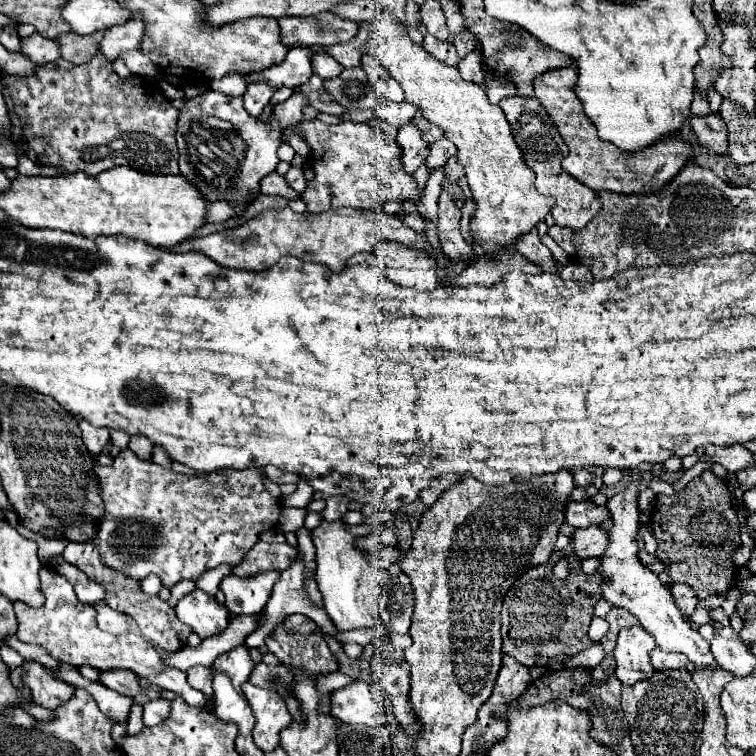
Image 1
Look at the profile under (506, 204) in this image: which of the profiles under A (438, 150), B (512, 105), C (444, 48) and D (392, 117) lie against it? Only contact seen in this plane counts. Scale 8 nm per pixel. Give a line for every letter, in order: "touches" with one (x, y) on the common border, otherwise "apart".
A: touches (452, 142)
B: touches (524, 158)
C: touches (437, 58)
D: touches (412, 102)

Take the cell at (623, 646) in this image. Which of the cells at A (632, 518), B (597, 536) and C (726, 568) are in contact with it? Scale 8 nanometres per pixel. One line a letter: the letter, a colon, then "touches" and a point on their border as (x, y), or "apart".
A: touches (648, 632)
B: apart
C: apart

